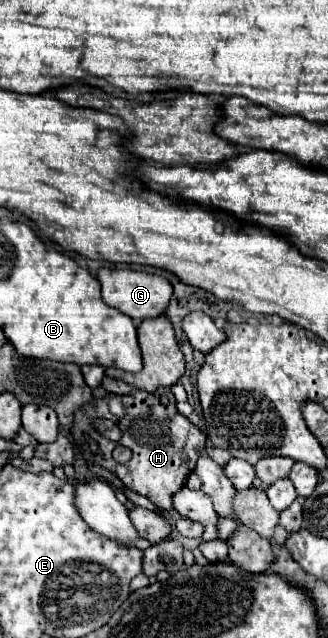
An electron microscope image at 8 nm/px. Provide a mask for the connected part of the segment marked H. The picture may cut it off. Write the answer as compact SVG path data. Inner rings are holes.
M134 388L128 396L122 396L122 404L126 410L124 418L118 420L122 438L118 442L110 442L104 436L92 432L92 438L98 444L98 454L90 454L84 444L84 458L90 462L100 462L100 466L108 466L124 482L126 488L146 496L160 510L170 510L172 496L186 484L186 478L194 470L194 462L198 460L198 450L204 450L206 446L206 434L200 432L186 416L176 410L176 400L170 388L160 388L154 394ZM162 394L170 398L168 406L160 404ZM118 444L128 446L132 450L130 462L118 464L112 460L112 450Z

